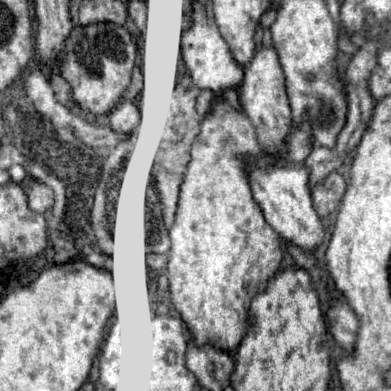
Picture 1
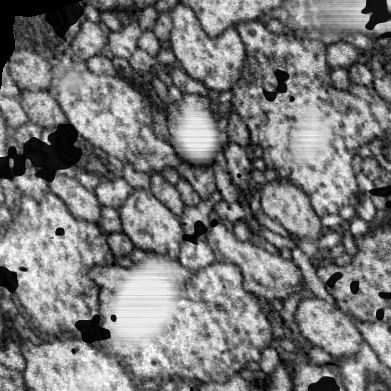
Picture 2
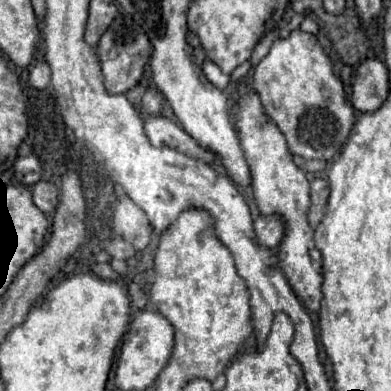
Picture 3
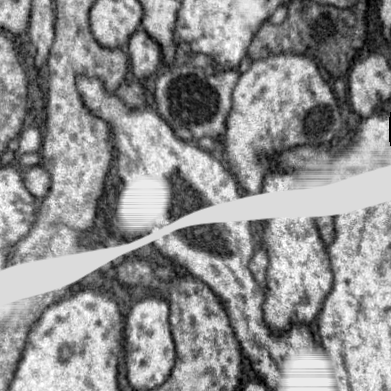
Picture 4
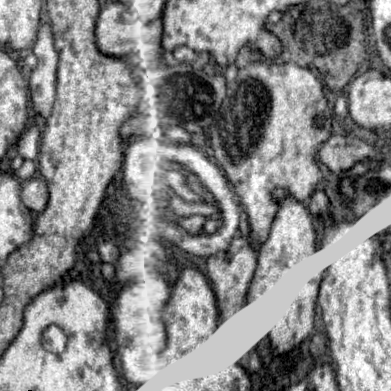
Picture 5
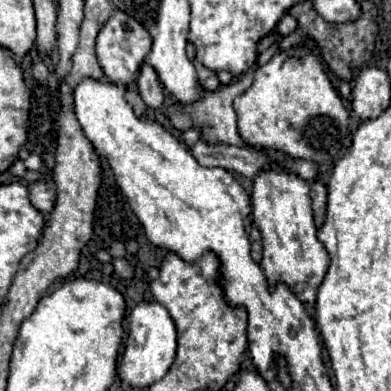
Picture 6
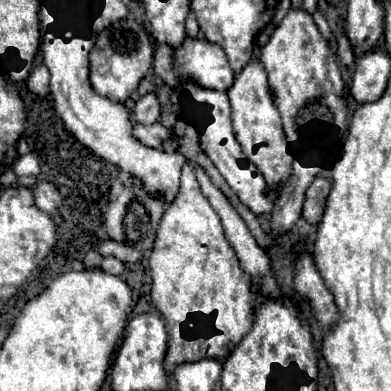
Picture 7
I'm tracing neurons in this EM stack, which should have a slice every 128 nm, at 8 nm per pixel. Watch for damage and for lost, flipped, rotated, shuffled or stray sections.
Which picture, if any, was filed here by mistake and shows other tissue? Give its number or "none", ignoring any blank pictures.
2

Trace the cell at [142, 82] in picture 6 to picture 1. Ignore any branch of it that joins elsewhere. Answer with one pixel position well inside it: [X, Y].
[126, 116]

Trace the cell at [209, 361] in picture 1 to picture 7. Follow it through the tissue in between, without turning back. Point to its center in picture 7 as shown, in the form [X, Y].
[196, 381]

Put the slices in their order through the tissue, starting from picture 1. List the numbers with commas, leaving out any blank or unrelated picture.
1, 7, 3, 6, 4, 5

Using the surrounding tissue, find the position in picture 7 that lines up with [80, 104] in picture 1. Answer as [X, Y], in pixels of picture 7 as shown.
[92, 105]

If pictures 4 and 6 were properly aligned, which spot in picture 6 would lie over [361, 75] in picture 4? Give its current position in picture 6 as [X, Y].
[368, 95]

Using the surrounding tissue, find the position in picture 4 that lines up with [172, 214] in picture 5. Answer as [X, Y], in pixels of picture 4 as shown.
[183, 236]

